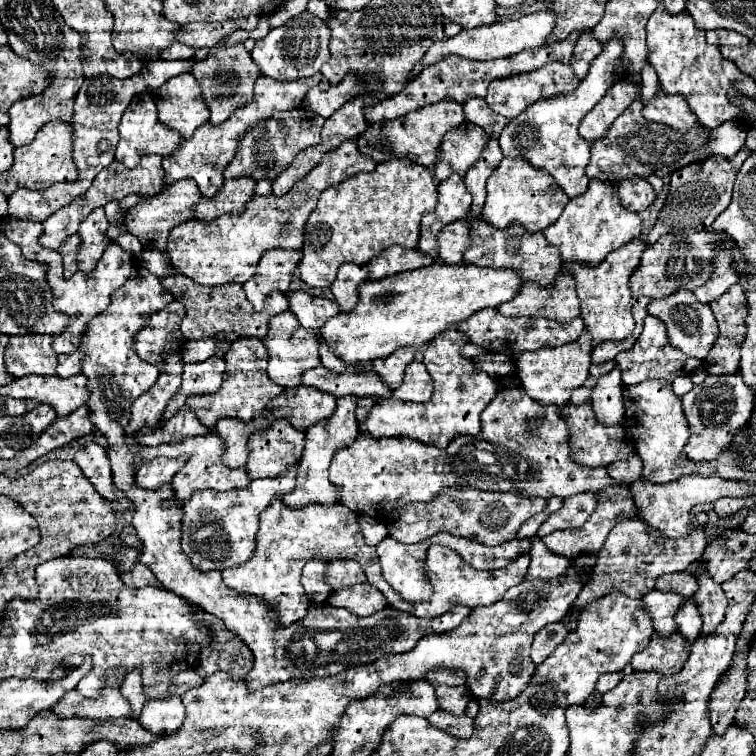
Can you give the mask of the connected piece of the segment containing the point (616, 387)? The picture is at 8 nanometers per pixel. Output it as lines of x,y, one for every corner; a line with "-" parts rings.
613,368
609,374
599,378
595,392
593,392
593,410
595,410
599,424
601,422
605,426
621,424
623,412
625,412
621,392
623,392
623,382
621,382
619,368

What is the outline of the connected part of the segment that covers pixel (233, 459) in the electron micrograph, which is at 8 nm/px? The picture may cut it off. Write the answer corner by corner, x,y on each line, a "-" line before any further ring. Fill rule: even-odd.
222,418
215,426
215,432
219,434
219,438
225,444
225,452
223,452
223,464
227,468
235,469
245,466
249,449
247,442
249,436
253,434
255,422
243,422
236,418

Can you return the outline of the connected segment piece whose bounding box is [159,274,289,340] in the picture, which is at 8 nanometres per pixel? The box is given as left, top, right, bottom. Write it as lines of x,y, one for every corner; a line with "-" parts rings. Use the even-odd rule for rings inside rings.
183,274
163,276
163,278
159,278
159,282
187,310
187,314
181,322
181,332
185,334
187,340
203,340
207,336
213,336
215,330
235,332
237,336
243,336
243,338
265,340
267,332
269,332
269,318
277,312
283,312
283,304
285,304
285,310
289,310
289,298
287,298
287,294
283,296
281,292
271,296
271,300
275,302
275,308
261,310
261,312
253,310
253,306
249,306
249,300
245,298
243,286
237,282
227,282
221,286
201,286
201,284
185,278

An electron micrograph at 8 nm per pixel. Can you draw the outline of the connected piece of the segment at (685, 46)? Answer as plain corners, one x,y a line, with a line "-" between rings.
655,10
647,22
649,64
657,70
661,90
665,94
683,94
697,120
705,128
717,128
727,120
737,118
737,106
729,106
727,90
733,78
745,78
733,62
721,58
719,46
705,42
705,32
695,28
687,12
671,16
665,10

